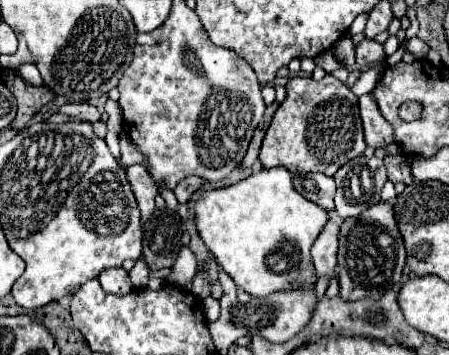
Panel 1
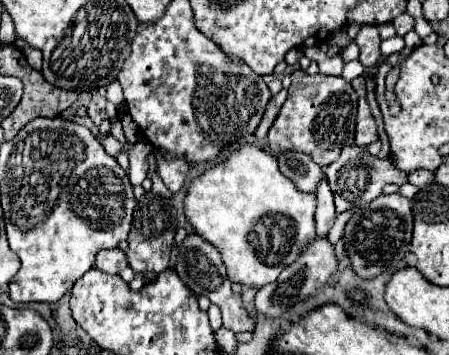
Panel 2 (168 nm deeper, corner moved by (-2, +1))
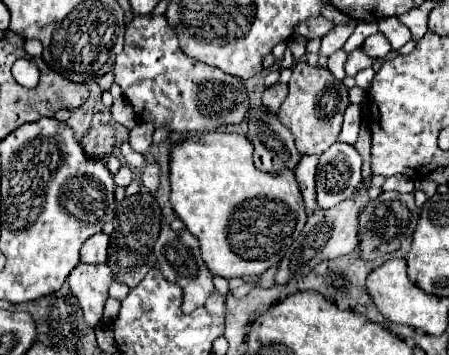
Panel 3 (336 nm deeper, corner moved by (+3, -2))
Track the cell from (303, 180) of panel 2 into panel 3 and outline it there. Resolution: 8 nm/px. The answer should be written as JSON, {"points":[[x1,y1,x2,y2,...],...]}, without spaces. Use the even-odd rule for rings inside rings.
{"points":[[260,104,246,114,248,138,254,144,254,164,262,172,280,172,282,168,294,170,298,164,298,150,294,138,286,126,278,120,278,114]]}

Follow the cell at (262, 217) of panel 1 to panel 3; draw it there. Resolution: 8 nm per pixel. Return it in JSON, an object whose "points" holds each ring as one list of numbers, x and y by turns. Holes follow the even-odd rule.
{"points":[[204,132,188,136,170,150,170,204,186,228,200,240,200,254,212,274,222,278,246,278,266,272,282,260,290,244,306,224,306,208,292,170,278,174,260,172,252,160,252,144,234,132]]}

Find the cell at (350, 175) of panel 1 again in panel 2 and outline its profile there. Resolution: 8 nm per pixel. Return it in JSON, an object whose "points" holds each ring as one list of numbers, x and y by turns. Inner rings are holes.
{"points":[[357,145,343,149,339,161,335,161,335,165,329,165,325,169,325,173,327,173,329,187,331,187,333,195,335,195,337,213,343,213,343,211,367,205,369,201,373,201,375,197,379,197,383,193,383,187,389,183,403,185,408,182,407,173,395,169,393,163,391,163,391,159,371,157,365,149,359,149]]}

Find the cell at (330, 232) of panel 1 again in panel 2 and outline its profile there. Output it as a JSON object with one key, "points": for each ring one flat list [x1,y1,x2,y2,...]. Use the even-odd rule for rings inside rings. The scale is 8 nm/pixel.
{"points":[[323,181,323,185,319,185,319,193,315,193,315,197,317,197,317,213,315,213,317,235,319,237,327,237,331,227,335,225,335,219,337,219,333,193,331,193,327,181]]}

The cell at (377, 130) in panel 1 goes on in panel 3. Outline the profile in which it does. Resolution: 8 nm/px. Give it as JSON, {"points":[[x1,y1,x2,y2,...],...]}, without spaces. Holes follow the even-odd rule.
{"points":[[350,104,344,112,344,124,342,124,342,132,338,140,346,144,354,144,358,138,358,130,360,130,360,106]]}

